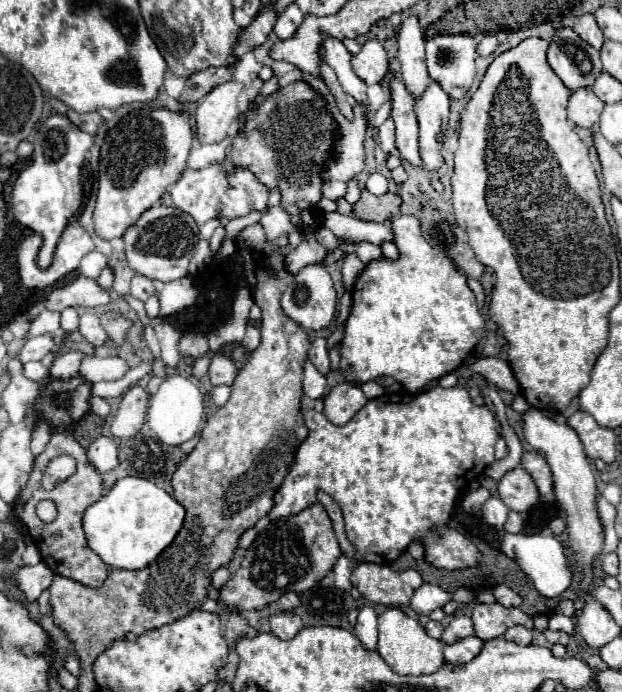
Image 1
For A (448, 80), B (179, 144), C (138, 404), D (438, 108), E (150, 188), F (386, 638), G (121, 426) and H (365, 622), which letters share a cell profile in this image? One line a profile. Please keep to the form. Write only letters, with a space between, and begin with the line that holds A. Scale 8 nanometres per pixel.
A
B E
C G
D
F
H

